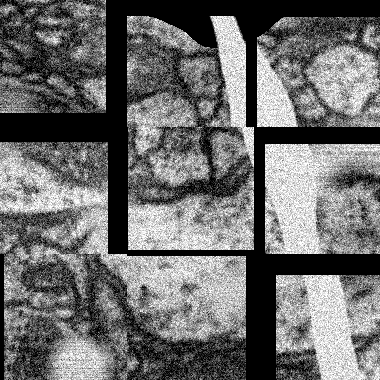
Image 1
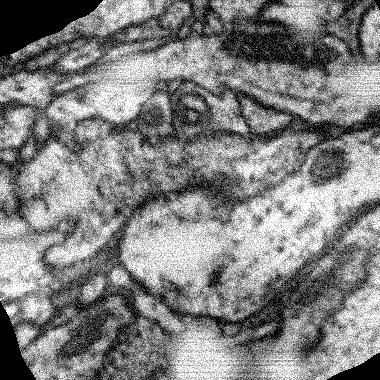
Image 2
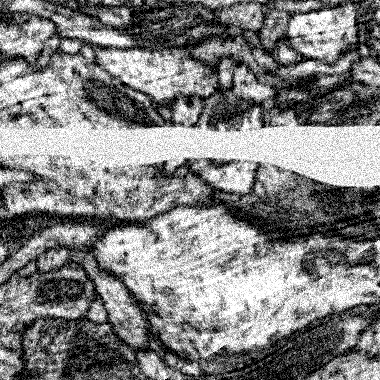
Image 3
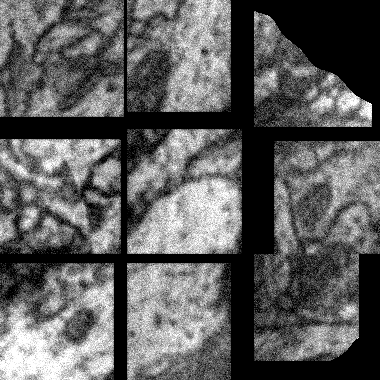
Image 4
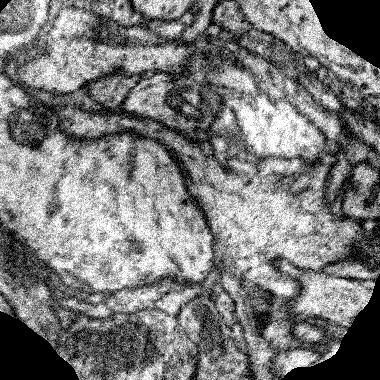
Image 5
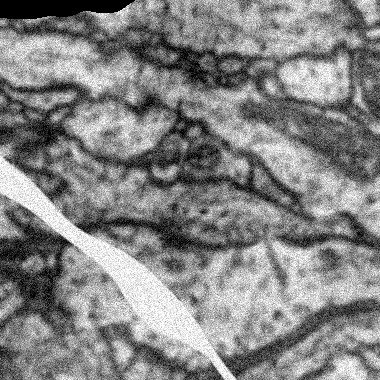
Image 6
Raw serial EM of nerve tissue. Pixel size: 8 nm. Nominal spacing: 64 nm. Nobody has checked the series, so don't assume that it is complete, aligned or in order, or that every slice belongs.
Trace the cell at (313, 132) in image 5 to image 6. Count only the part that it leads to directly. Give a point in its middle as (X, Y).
(109, 131)

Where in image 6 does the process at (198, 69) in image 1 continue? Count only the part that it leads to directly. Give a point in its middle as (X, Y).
(227, 66)

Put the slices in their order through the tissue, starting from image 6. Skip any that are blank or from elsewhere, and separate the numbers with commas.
6, 2, 5, 3, 4, 1

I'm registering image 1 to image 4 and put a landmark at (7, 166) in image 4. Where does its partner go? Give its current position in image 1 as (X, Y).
(208, 106)

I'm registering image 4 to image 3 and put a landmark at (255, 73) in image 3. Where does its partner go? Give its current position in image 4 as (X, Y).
(24, 192)

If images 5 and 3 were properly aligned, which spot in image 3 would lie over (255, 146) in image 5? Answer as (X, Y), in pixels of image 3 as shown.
(164, 101)

